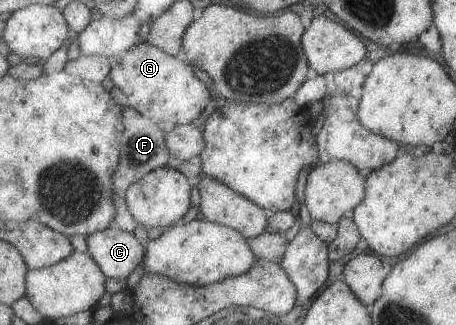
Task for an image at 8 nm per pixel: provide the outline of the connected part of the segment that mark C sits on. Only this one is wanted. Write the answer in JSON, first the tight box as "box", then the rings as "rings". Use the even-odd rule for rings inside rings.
{"box":[87,225,147,278],"rings":[[[114,225],[88,235],[87,241],[107,278],[128,278],[147,254],[136,234]]]}

